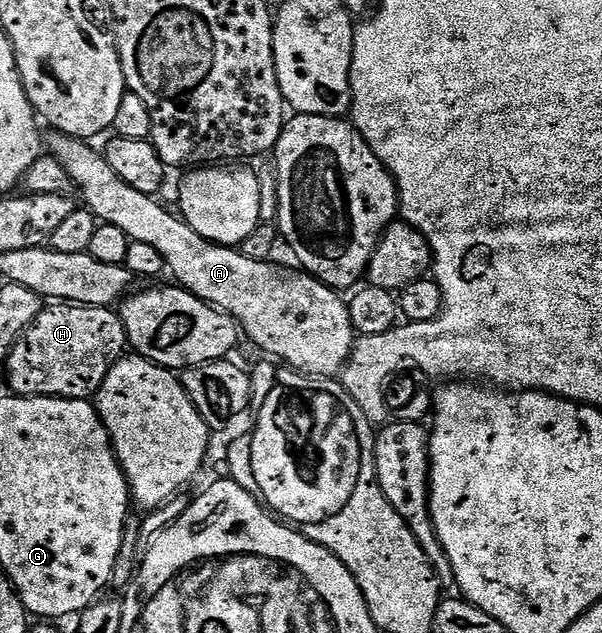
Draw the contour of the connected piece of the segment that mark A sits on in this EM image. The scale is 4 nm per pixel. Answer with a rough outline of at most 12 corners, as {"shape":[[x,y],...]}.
{"shape":[[91,142],[47,154],[83,206],[162,253],[173,280],[231,315],[265,356],[336,377],[347,302],[303,270],[194,233]]}

